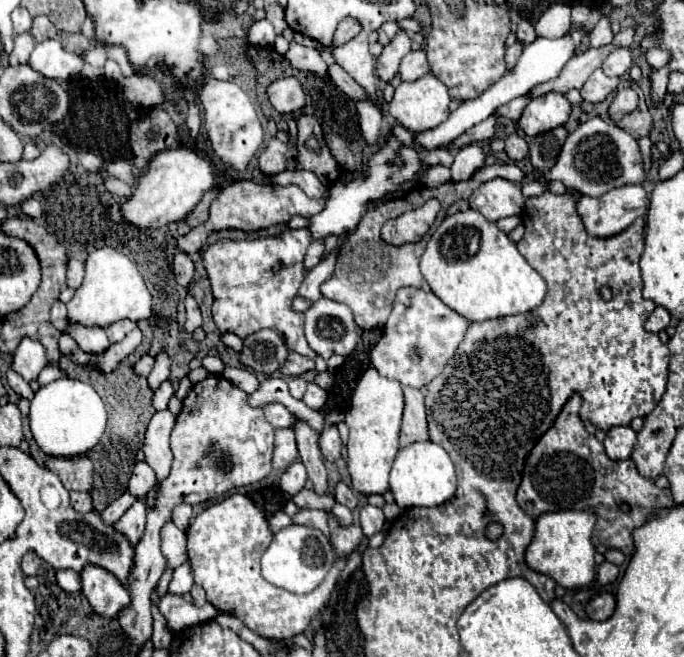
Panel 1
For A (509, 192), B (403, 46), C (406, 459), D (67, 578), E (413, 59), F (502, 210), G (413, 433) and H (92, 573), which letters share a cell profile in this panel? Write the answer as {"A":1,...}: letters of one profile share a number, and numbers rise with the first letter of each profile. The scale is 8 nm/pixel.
{"A":1,"B":2,"C":3,"D":4,"E":5,"F":1,"G":6,"H":7}

